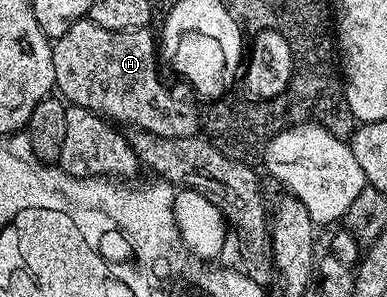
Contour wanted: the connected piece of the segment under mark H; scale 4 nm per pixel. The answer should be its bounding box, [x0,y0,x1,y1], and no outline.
[51,18,201,138]

